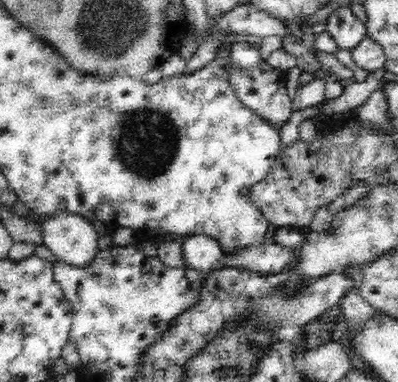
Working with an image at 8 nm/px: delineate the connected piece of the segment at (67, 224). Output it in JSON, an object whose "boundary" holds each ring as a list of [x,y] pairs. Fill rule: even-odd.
{"boundary":[[[56,210],[50,214],[43,214],[41,217],[41,233],[43,234],[43,244],[61,262],[69,265],[84,266],[99,251],[98,238],[103,230],[87,218],[71,213],[69,210]]]}

